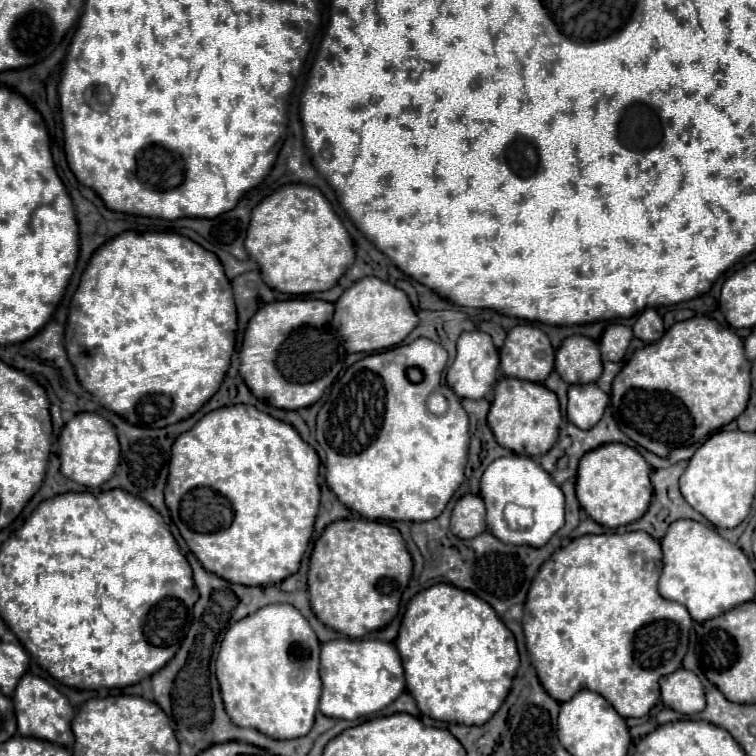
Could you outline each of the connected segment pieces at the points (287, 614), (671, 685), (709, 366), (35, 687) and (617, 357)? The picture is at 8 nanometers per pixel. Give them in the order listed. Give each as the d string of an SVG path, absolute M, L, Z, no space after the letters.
M270 604L238 620L226 632L216 658L216 678L230 720L274 740L306 736L320 700L318 654L320 642L314 630L290 604Z
M678 668L670 676L662 676L660 688L662 702L680 714L696 714L706 706L700 678L686 668Z
M702 316L676 322L658 342L638 348L614 378L610 398L622 432L656 456L668 458L674 448L698 444L714 430L736 420L744 412L750 392L750 362L744 356L742 340L730 328L720 328L716 320Z
M28 674L22 676L12 700L14 700L20 736L48 740L58 746L72 746L74 744L74 734L70 732L70 722L74 718L74 710L66 702L66 698L54 686L50 686L46 680L38 678L38 676L28 676Z
M610 324L600 338L602 360L620 362L626 356L630 340L632 340L632 328L624 324Z

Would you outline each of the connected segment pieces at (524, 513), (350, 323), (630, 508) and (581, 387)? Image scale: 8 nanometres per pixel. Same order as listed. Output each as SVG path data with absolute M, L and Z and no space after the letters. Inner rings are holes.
M506 456L494 460L484 470L480 486L482 486L480 496L488 510L486 514L488 530L506 544L542 546L550 540L550 536L558 528L564 526L564 494L560 486L550 478L550 474L536 460L528 456ZM529 508L534 510L534 520L533 511Z
M368 276L352 284L340 296L332 324L344 338L344 348L348 352L376 352L400 344L412 332L412 328L418 325L418 315L402 290L382 282L380 278Z
M604 444L602 448L594 448L594 452L586 452L578 466L576 478L576 496L586 514L606 528L626 526L638 520L650 504L652 484L650 484L652 468L646 460L626 444Z
M572 384L568 390L568 420L588 430L602 418L606 404L608 394L596 384Z

